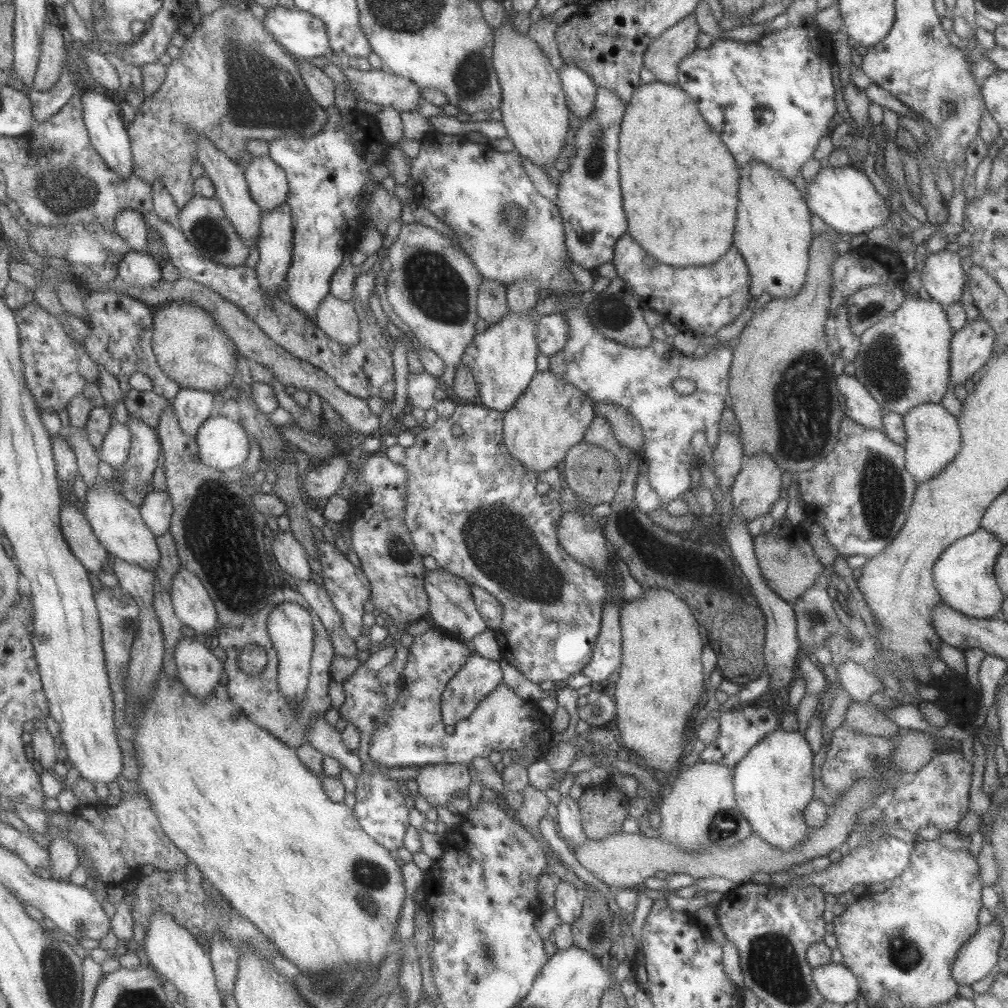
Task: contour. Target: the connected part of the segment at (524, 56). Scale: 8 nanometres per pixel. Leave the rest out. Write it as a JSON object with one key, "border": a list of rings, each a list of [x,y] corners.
{"border":[[[508,14],[507,20],[501,26],[492,29],[494,34],[492,65],[498,78],[501,93],[501,102],[498,108],[500,122],[506,129],[506,137],[511,140],[511,144],[520,156],[546,171],[547,168],[554,166],[557,157],[565,148],[564,142],[567,142],[567,137],[571,134],[568,131],[570,126],[567,121],[569,120],[569,110],[566,107],[558,71],[551,66],[547,56],[526,34],[517,34],[512,30],[511,16]]]}

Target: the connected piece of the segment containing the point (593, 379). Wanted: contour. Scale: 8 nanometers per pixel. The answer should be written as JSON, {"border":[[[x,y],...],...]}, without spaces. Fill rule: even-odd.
{"border":[[[585,306],[569,307],[562,313],[569,336],[565,341],[565,346],[549,357],[548,372],[563,378],[563,381],[573,385],[577,390],[587,396],[593,404],[613,403],[628,410],[639,423],[643,431],[643,444],[639,449],[639,457],[643,463],[643,471],[648,478],[650,487],[656,492],[662,504],[667,504],[670,500],[679,498],[684,491],[689,490],[689,469],[697,467],[697,459],[693,455],[689,440],[695,432],[704,432],[706,442],[710,448],[714,447],[718,441],[718,426],[722,410],[725,406],[727,396],[728,373],[731,368],[732,350],[729,346],[715,346],[705,357],[697,359],[693,355],[680,354],[673,346],[667,342],[652,339],[645,347],[629,347],[619,344],[617,341],[605,338],[591,326],[587,320]],[[676,378],[687,378],[695,382],[695,391],[692,394],[683,396],[674,392],[671,385]]]}

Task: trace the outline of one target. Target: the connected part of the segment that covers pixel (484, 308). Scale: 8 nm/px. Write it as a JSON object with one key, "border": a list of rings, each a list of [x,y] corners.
{"border":[[[483,279],[478,288],[476,313],[485,324],[495,324],[508,313],[506,285]]]}

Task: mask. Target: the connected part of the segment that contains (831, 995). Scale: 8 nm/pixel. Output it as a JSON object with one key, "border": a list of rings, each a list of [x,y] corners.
{"border":[[[829,962],[813,967],[811,980],[825,1001],[845,1005],[860,994],[857,978],[842,963]]]}

